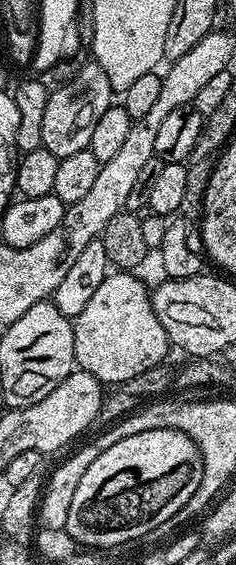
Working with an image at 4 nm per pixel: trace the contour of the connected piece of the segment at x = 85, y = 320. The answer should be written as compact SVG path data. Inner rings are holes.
M112 271L108 278L94 291L90 303L74 318L74 351L76 364L81 370L94 375L105 386L119 386L121 383L140 375L147 368L161 364L165 360L170 342L158 315L152 306L152 295L149 286L144 286L132 271Z

